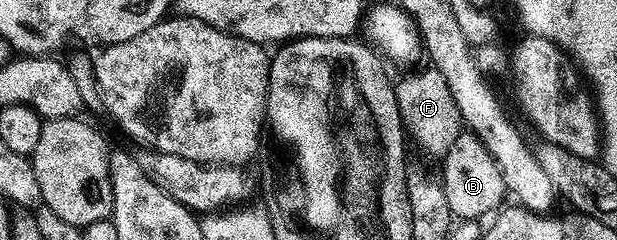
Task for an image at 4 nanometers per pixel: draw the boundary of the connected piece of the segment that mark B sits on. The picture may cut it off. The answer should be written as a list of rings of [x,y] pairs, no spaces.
[[[462,132],[450,145],[450,151],[441,159],[442,174],[440,181],[448,208],[455,219],[478,218],[481,214],[489,215],[503,205],[506,193],[506,179],[502,176],[502,167],[493,154],[473,132]]]

